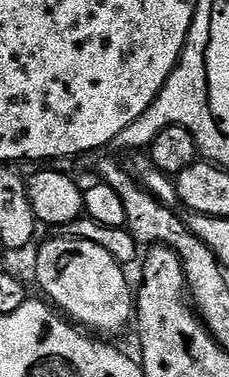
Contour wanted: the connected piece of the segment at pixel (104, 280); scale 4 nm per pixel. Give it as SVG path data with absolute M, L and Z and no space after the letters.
M86 236L50 238L39 248L34 258L34 274L38 277L39 288L47 294L45 297L67 319L99 335L118 334L129 322L131 325L135 317L136 298L132 293L132 282L130 286L122 270L125 269L107 250Z

